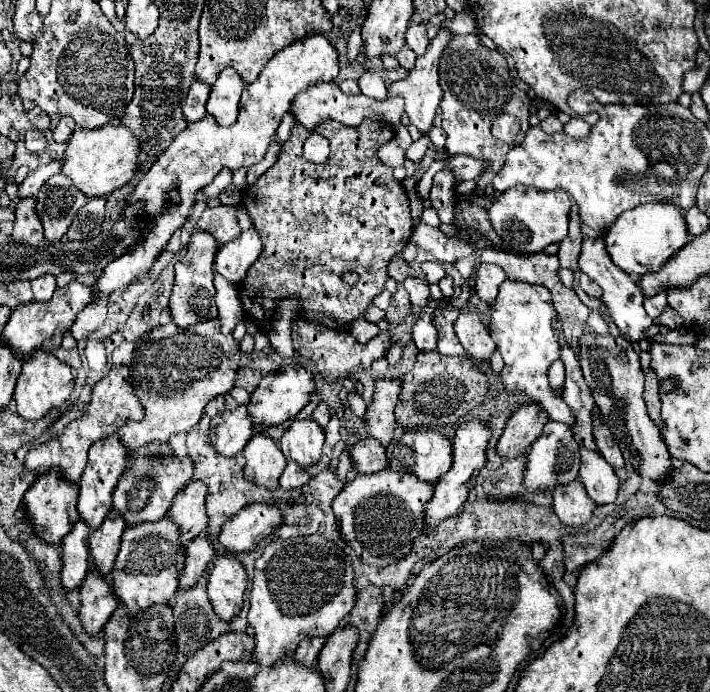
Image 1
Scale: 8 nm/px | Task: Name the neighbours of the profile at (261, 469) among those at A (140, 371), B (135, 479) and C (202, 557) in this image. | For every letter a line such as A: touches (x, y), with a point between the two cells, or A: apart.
A: apart
B: apart
C: apart

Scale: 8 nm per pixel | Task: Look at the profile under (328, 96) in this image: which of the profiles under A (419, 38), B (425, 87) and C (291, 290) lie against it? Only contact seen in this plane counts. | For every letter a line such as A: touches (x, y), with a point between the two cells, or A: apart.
A: apart
B: touches (401, 96)
C: touches (345, 124)

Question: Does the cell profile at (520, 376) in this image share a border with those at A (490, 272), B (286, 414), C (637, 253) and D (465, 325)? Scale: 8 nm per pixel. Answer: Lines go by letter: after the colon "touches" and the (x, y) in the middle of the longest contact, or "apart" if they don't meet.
A: touches (498, 290)
B: apart
C: apart
D: touches (491, 336)

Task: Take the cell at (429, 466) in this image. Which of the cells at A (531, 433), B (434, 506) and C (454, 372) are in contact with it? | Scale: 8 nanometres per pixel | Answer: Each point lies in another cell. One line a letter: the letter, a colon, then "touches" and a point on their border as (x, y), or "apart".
A: apart
B: touches (450, 464)
C: touches (408, 428)

